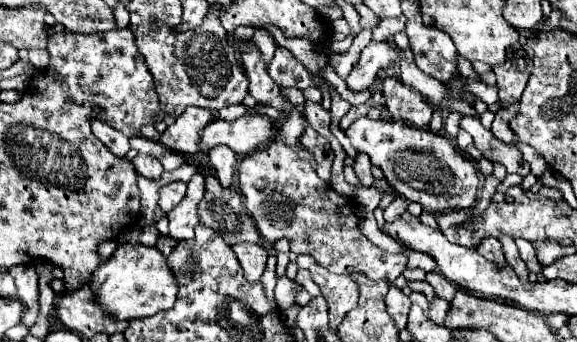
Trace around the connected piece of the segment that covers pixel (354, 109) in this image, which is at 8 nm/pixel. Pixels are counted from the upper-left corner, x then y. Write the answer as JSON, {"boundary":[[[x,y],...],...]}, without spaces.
{"boundary":[[[361,104],[361,106],[351,106],[351,110],[341,118],[341,122],[339,122],[339,128],[341,130],[347,130],[357,118],[361,118],[361,116],[367,116],[367,112],[369,112],[369,104]]]}

